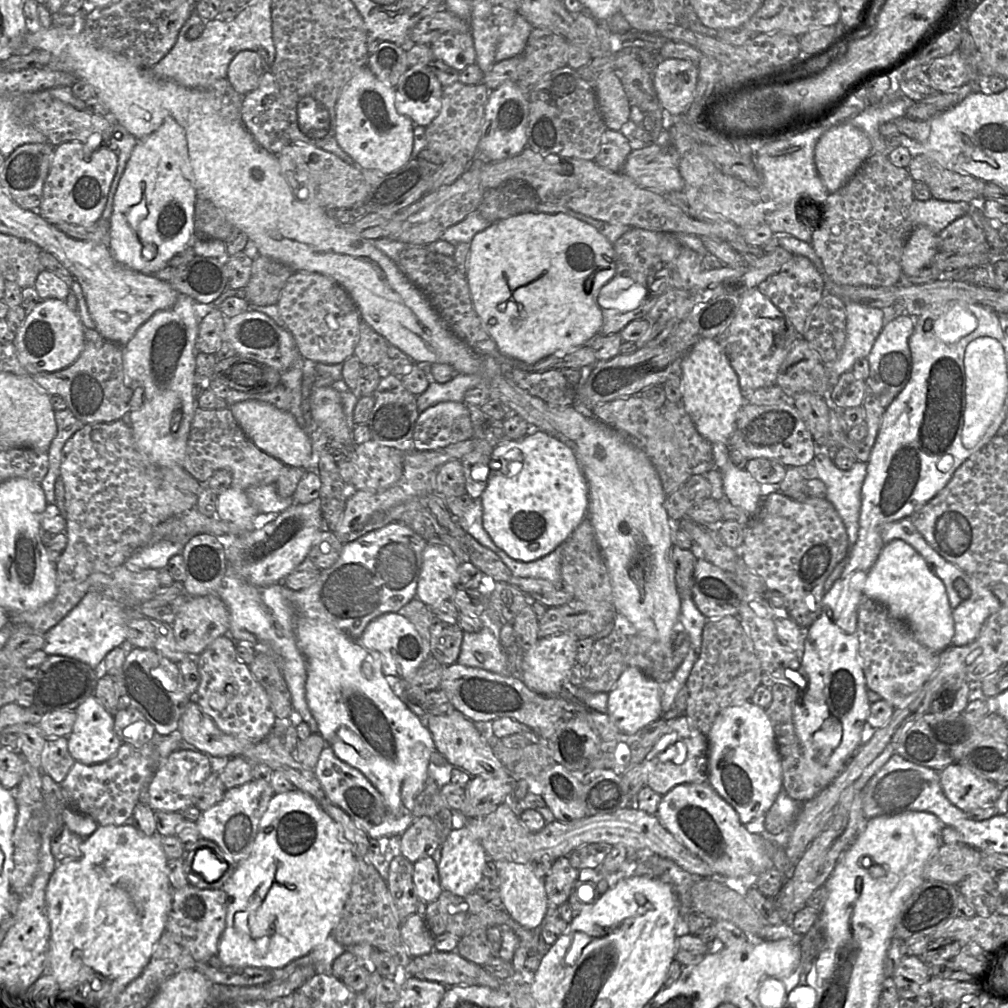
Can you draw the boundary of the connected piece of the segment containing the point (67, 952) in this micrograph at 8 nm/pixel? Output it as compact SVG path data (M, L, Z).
M131 823L121 826L100 826L81 843L77 856L67 861L58 862L46 888L46 908L51 926L51 937L47 958L47 971L58 978L64 989L72 986L83 986L98 998L108 997L127 986L140 975L149 962L157 941L163 934L168 915L172 907L173 887L168 878L168 859L161 847L160 836L147 836Z

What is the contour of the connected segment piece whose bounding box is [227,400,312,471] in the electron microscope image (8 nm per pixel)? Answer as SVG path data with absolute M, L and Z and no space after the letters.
M248 400L230 407L231 413L246 436L266 454L278 459L286 466L309 470L312 446L309 435L298 425L289 411L282 411L268 403Z

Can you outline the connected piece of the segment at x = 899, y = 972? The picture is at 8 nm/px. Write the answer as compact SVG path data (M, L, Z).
M906 955L895 969L892 978L900 998L914 999L931 975L929 966L920 957Z

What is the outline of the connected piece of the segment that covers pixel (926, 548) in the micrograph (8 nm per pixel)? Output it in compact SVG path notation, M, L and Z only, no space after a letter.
M910 518L887 523L881 531L883 543L889 543L894 539L900 539L912 546L927 562L932 571L938 571L942 562L938 554L922 537L913 525Z

